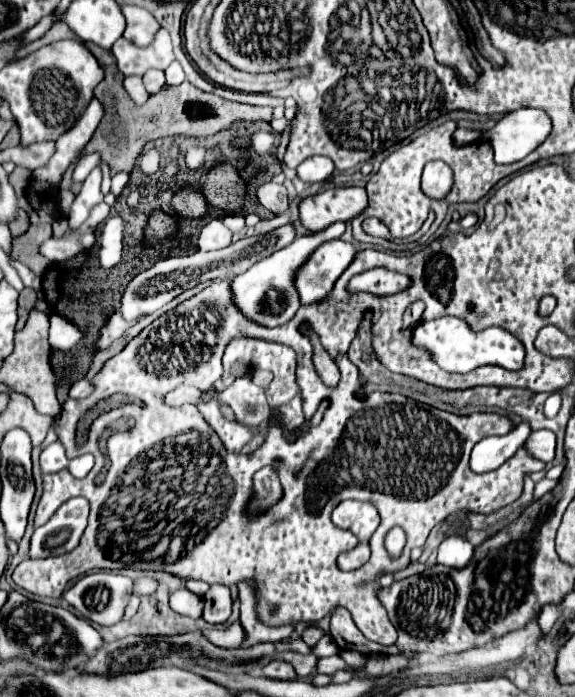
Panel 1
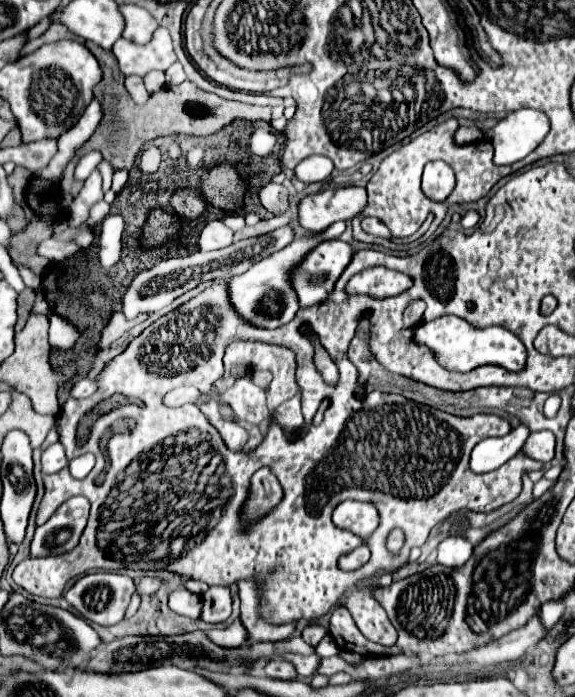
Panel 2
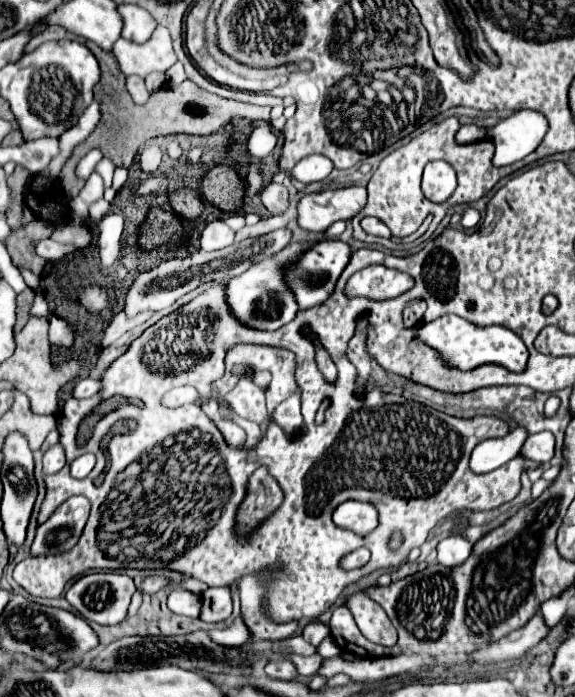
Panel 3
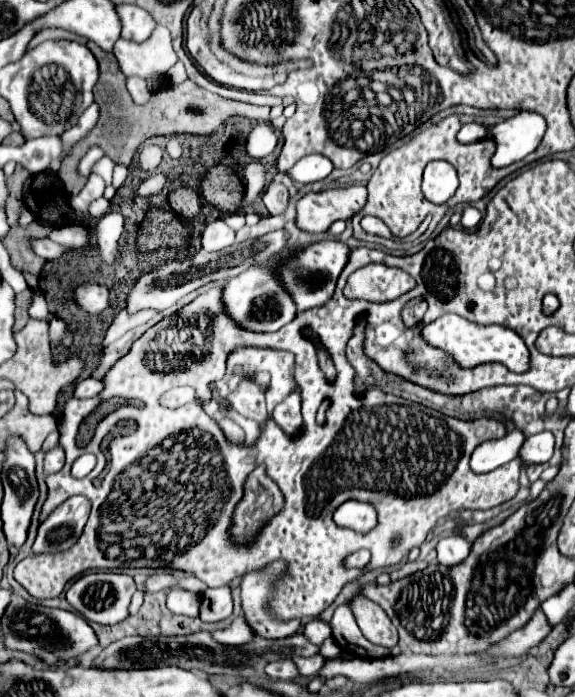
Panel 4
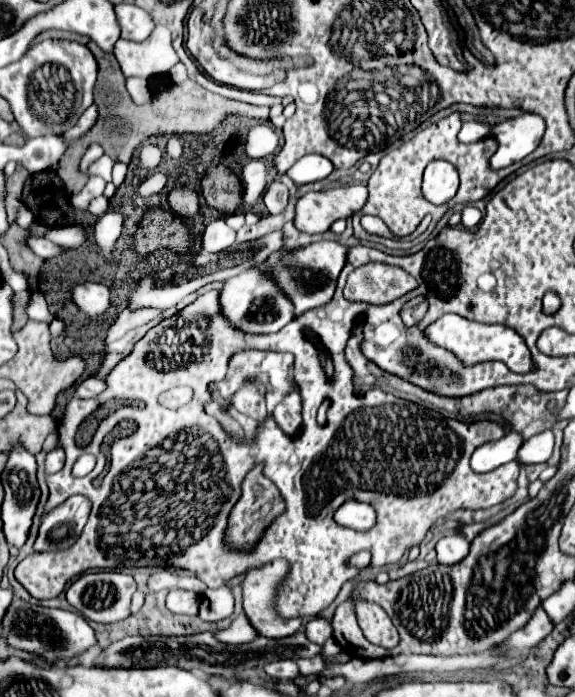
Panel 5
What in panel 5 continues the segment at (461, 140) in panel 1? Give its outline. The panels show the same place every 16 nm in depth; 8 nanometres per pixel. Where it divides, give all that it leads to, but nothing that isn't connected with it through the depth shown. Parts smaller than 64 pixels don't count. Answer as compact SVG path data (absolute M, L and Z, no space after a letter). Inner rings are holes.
M470 120L470 122L462 122L462 130L460 130L458 138L462 142L478 142L482 138L488 138L490 134L492 134L492 124Z

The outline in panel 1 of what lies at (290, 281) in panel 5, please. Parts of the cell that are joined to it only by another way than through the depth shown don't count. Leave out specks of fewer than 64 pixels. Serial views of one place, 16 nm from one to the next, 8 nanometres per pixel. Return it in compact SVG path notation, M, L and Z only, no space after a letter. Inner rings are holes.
M330 240L320 244L304 262L304 268L294 276L294 286L300 296L302 306L318 304L324 300L338 276L348 268L352 256L356 256L356 248L344 240Z

